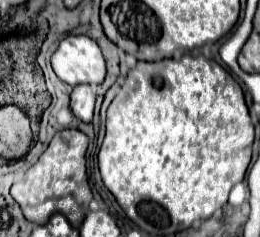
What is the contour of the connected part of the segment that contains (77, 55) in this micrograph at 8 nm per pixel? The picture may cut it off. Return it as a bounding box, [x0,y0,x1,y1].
[52,35,106,85]

